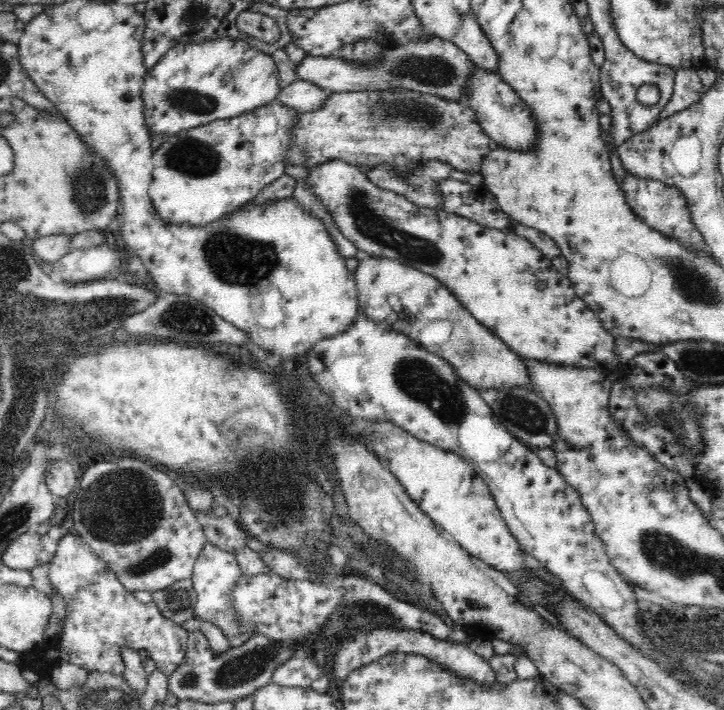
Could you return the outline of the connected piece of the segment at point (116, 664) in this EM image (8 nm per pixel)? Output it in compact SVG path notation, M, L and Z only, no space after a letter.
M64 534L49 563L50 584L62 597L66 608L63 629L58 634L56 648L38 646L25 654L31 659L18 660L15 664L21 670L32 670L42 677L55 667L71 663L84 668L89 674L110 673L118 677L126 670L122 659L122 650L125 649L146 650L157 670L166 676L180 667L186 656L189 632L164 618L153 602L144 604L136 599L132 591L122 586L108 563L98 558L79 534Z

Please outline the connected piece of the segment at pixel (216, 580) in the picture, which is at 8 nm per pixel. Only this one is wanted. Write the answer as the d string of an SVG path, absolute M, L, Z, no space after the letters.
M206 542L200 556L194 562L191 576L197 594L193 608L194 617L210 621L210 623L218 626L228 638L231 647L242 646L255 634L253 624L239 624L239 618L237 618L236 611L231 605L230 593L240 575L242 575L242 571L233 552L228 553L212 543Z

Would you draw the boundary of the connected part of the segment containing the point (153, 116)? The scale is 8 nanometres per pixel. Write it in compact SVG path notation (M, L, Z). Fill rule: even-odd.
M212 38L174 46L144 78L144 121L150 129L150 136L175 135L270 104L281 89L277 72L271 54L258 51L241 39ZM236 68L240 72L236 86L226 84L224 76Z

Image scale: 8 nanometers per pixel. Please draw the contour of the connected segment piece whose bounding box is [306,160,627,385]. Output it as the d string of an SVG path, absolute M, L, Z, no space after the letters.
M333 160L323 162L312 169L312 172L306 176L306 187L310 193L316 195L320 199L320 203L328 209L335 223L340 228L340 233L348 238L348 241L354 243L358 250L364 250L374 257L384 257L392 260L398 260L406 266L411 266L416 270L421 270L424 274L429 274L439 280L449 291L460 301L462 306L471 313L473 317L482 323L488 330L492 331L498 338L501 338L516 354L521 357L528 357L540 361L552 361L558 365L570 365L574 367L584 366L592 367L598 371L602 371L604 376L608 378L608 384L612 384L616 380L623 380L627 363L620 364L618 354L614 346L614 338L607 330L602 328L602 321L596 316L596 313L588 308L588 305L576 294L572 283L568 276L564 276L552 266L552 261L548 257L544 257L542 252L538 250L532 243L524 238L518 237L516 233L509 230L495 230L482 226L469 218L446 212L439 208L421 208L414 202L407 200L404 196L393 192L392 190L384 190L380 186L375 186L367 178L366 169L352 165L352 163L342 162L341 160Z

